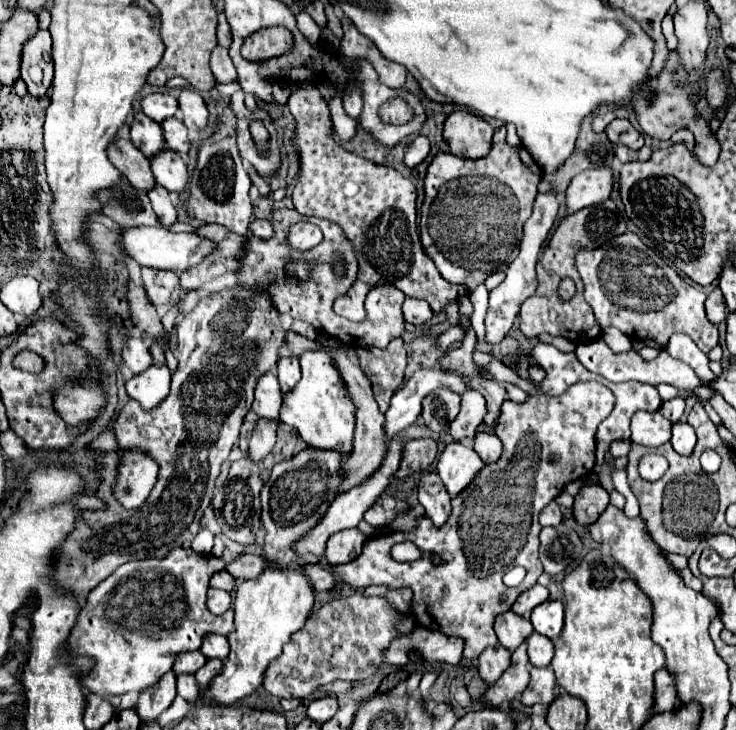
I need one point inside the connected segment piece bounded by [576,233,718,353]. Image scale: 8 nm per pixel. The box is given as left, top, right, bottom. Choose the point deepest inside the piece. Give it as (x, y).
(628, 286)

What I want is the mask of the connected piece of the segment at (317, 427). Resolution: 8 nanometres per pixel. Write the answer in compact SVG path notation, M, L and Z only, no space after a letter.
M326 351L304 353L300 355L302 379L294 389L284 393L284 401L280 407L280 421L294 427L306 445L314 449L332 449L342 457L352 453L352 435L354 435L354 405L348 399L348 391L336 371L332 367L332 359L328 359Z

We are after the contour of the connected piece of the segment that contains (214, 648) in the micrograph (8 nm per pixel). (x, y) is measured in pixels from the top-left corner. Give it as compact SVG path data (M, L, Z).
M208 633L204 639L202 639L202 647L200 651L210 659L210 657L216 657L216 659L226 659L228 657L228 639L222 637L222 635L214 635L214 633Z

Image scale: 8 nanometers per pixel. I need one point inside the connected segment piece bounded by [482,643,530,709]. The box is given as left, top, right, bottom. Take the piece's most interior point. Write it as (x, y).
(514, 680)

